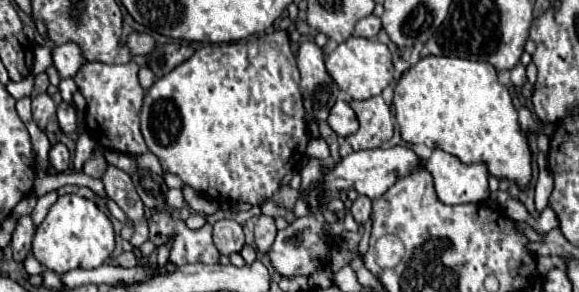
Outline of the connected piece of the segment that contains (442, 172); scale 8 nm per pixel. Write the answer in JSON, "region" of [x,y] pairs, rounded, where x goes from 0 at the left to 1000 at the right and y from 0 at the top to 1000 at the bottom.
{"region":[[[748,510],[737,545],[727,545],[727,572],[748,599],[751,661],[769,702],[831,695],[845,675],[845,592],[834,558],[800,565],[765,510]]]}

